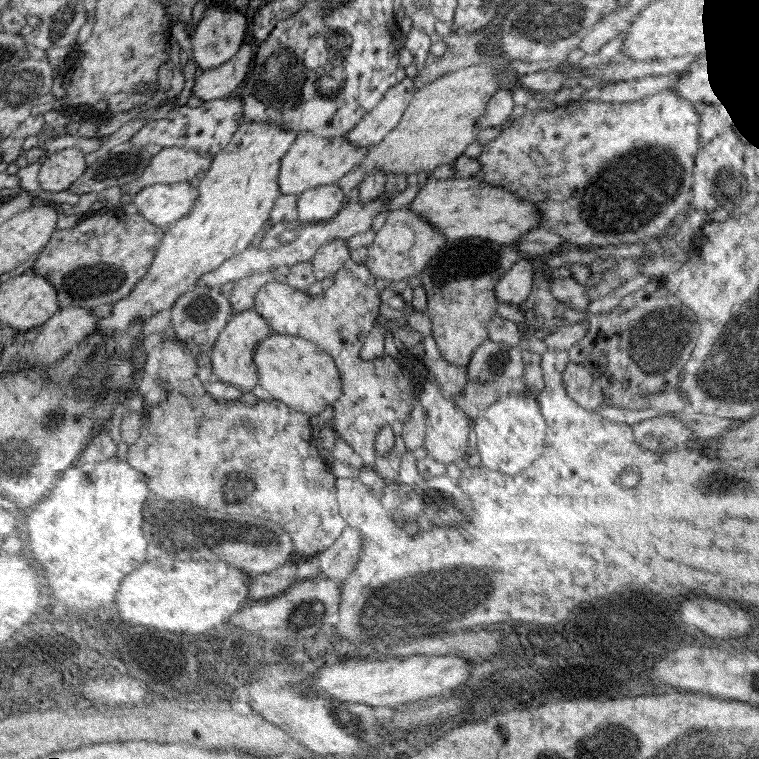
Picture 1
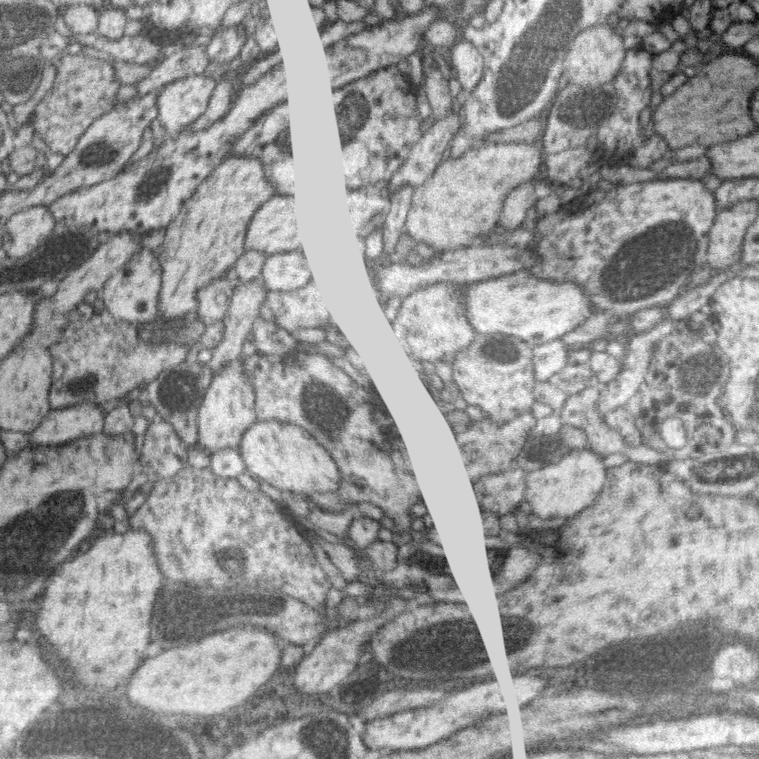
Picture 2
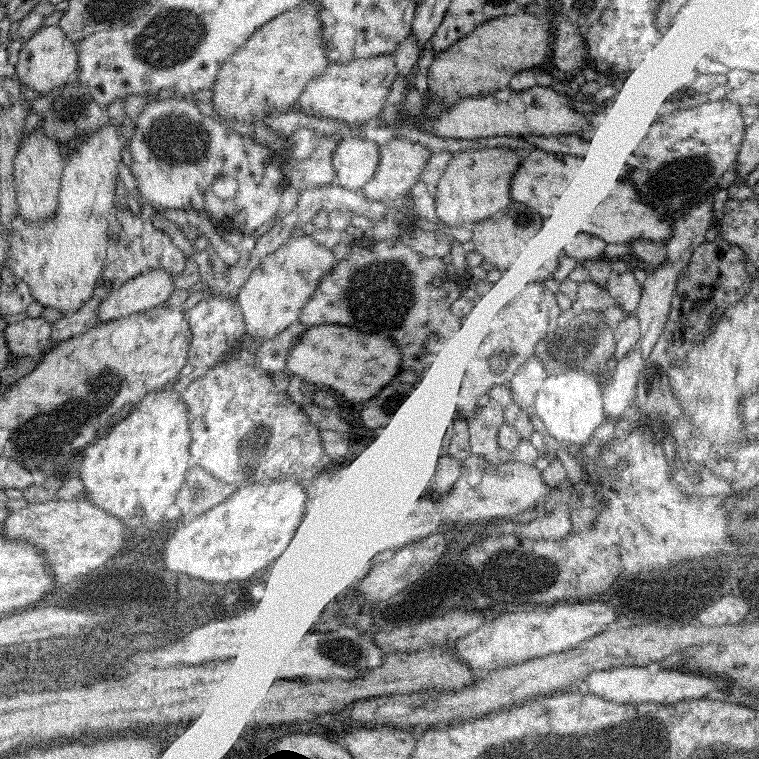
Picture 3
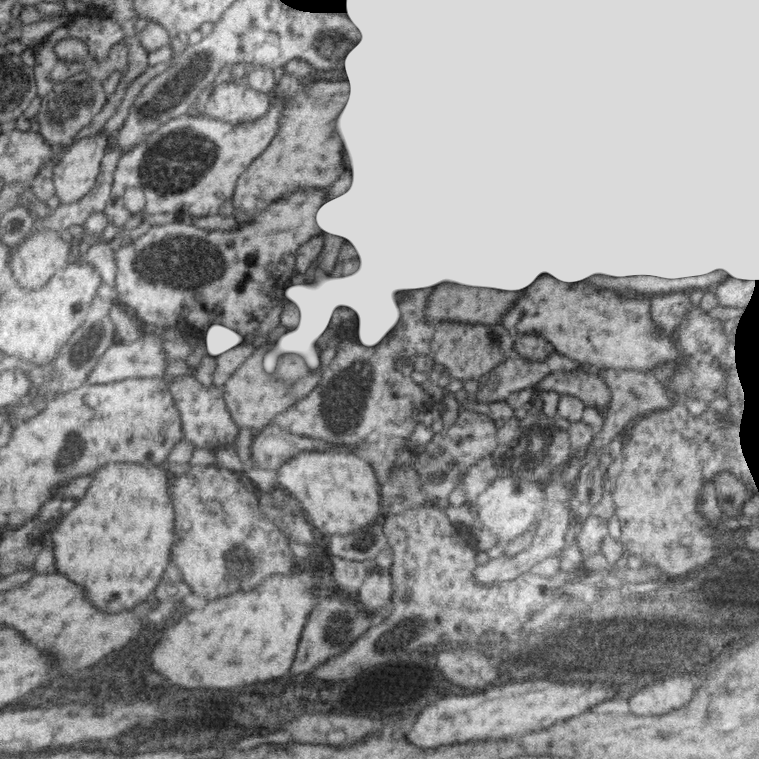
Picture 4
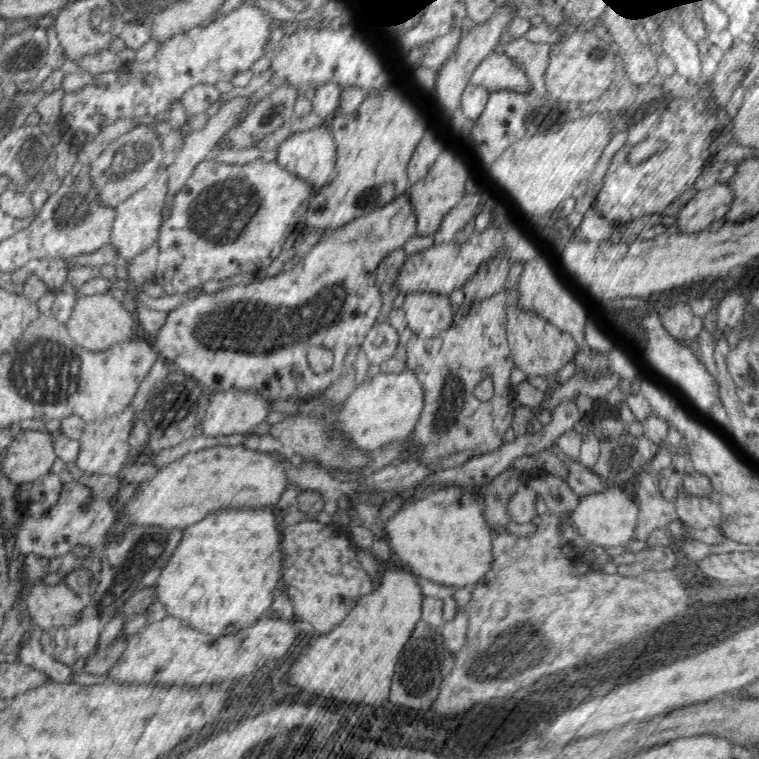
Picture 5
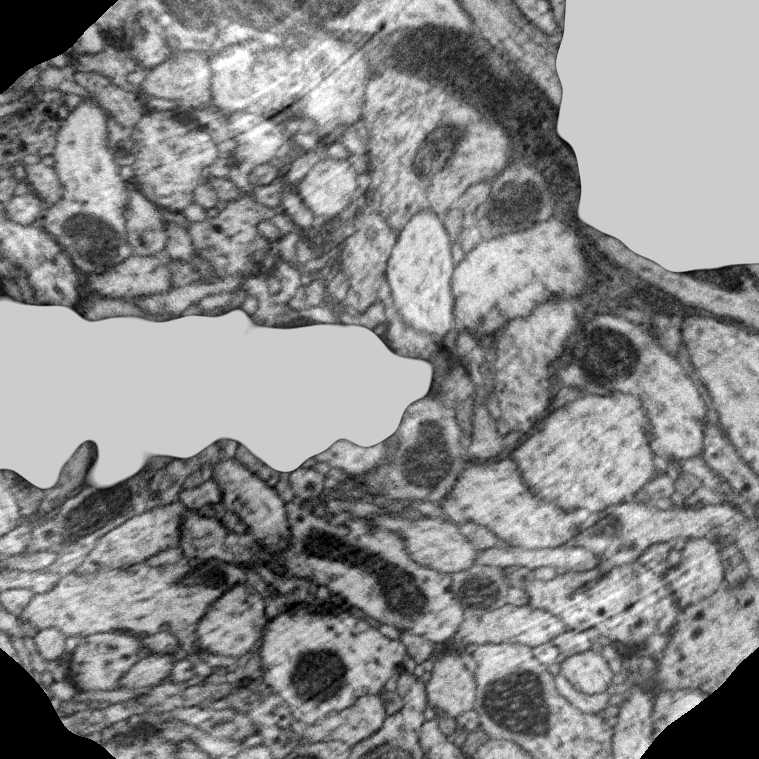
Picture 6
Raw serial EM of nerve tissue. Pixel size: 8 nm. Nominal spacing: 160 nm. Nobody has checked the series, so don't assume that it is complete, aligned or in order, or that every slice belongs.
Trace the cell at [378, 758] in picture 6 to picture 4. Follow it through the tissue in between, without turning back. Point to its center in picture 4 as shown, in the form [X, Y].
[17, 157]

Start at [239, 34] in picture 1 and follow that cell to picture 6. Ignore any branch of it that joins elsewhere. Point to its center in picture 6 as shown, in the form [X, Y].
[231, 625]

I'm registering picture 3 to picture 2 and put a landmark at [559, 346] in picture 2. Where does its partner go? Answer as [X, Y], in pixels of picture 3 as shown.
[584, 245]

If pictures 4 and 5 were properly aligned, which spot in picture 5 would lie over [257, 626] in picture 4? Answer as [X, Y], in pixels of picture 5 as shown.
[349, 656]

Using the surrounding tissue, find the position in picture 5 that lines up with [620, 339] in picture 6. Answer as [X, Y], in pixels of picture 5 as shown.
[292, 637]

